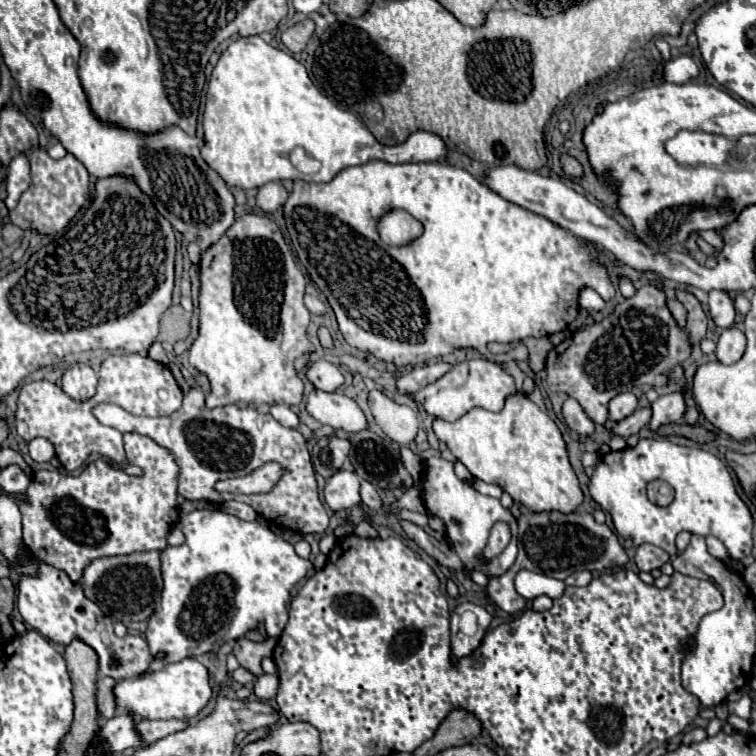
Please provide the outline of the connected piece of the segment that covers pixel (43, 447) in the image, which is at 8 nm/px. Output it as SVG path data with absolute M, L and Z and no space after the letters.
M37 437L28 443L30 456L35 462L50 462L55 456L54 446L46 438Z

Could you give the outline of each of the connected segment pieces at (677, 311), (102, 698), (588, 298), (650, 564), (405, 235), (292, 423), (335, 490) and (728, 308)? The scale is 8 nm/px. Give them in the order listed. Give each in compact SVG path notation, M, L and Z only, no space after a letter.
M672 298L672 300L666 300L666 306L668 306L668 310L672 312L676 324L678 324L680 328L684 328L684 326L686 326L686 314L688 314L686 308L684 308L684 304L682 304L680 300Z
M100 678L98 680L98 712L102 718L112 718L116 714L116 696L114 686L118 684L116 678Z
M584 288L580 292L580 298L578 298L578 304L582 308L594 308L594 310L602 310L606 306L606 302L592 290L592 288Z
M642 544L642 546L636 548L636 558L634 560L636 560L636 566L640 570L650 572L654 568L660 568L664 562L668 562L670 556L662 548L658 548L654 544Z
M392 208L382 218L378 218L376 230L378 230L382 242L386 242L388 246L400 246L400 244L408 244L408 240L420 236L422 224L416 218L412 218L406 210Z
M272 404L270 406L270 414L280 422L280 424L284 424L284 426L290 426L290 428L296 428L298 426L298 416L288 408L288 406L284 406L284 404Z
M338 470L324 486L324 500L332 510L346 510L360 504L360 478L354 472Z
M726 292L724 294L710 294L708 308L710 308L710 316L716 322L716 326L720 326L720 328L734 326L736 308L734 308L734 298L730 294L726 294Z

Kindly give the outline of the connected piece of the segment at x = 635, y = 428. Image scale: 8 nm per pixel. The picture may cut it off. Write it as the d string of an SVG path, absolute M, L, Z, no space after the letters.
M638 408L632 416L616 422L612 434L628 440L632 434L638 434L648 424L648 420L650 420L650 408Z

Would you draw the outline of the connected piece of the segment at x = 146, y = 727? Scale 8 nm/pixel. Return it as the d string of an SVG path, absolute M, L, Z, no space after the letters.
M138 720L136 722L136 730L144 736L148 744L154 744L160 738L176 734L184 728L188 728L186 720Z

